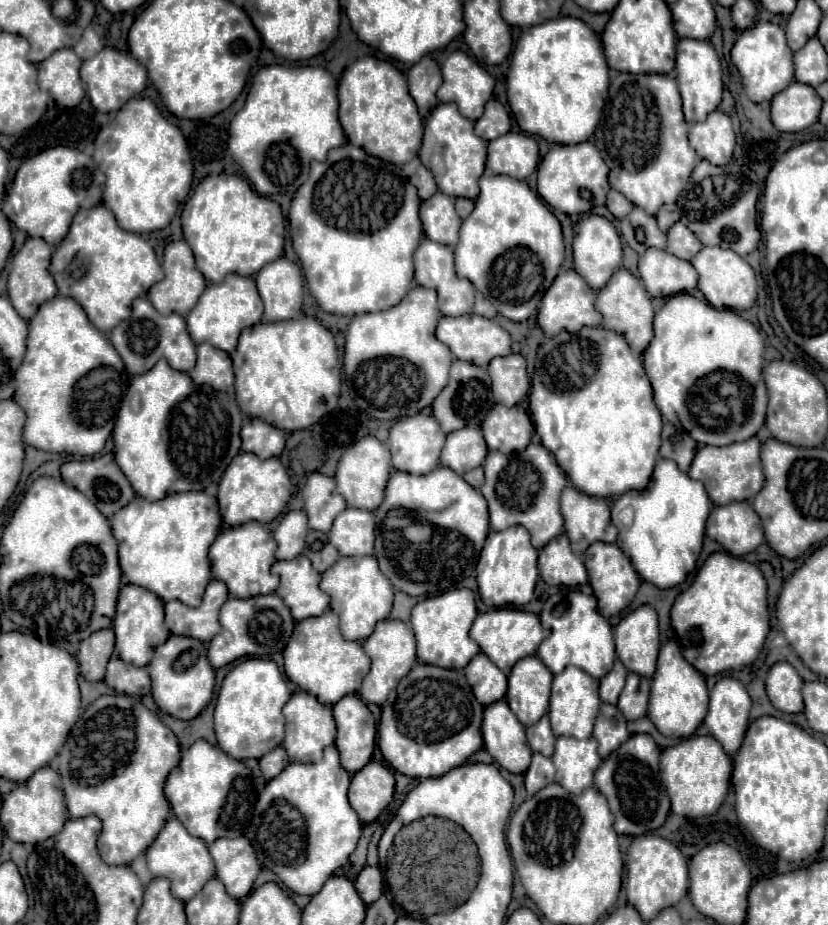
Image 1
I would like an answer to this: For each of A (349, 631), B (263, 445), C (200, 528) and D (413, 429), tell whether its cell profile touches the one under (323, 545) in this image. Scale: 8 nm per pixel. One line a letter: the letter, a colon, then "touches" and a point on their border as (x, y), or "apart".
A: touches (331, 565)
B: apart
C: apart
D: apart

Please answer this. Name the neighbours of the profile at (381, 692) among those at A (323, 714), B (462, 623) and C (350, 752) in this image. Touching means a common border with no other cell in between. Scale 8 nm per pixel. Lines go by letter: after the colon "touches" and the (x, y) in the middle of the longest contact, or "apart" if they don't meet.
A: apart
B: touches (415, 642)
C: touches (361, 698)

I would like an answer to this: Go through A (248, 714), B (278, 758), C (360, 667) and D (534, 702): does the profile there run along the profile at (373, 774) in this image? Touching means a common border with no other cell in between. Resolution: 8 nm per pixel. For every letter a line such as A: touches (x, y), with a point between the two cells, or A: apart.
A: apart
B: apart
C: apart
D: apart

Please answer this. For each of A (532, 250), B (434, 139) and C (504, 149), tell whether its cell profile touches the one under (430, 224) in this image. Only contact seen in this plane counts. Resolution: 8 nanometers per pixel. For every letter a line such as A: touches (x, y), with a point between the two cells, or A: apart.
A: touches (458, 233)
B: touches (446, 194)
C: apart

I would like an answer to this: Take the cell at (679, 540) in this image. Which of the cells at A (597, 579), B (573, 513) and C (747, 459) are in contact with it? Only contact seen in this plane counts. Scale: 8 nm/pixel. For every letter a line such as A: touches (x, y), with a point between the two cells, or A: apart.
A: touches (628, 559)
B: touches (610, 514)
C: touches (703, 486)

